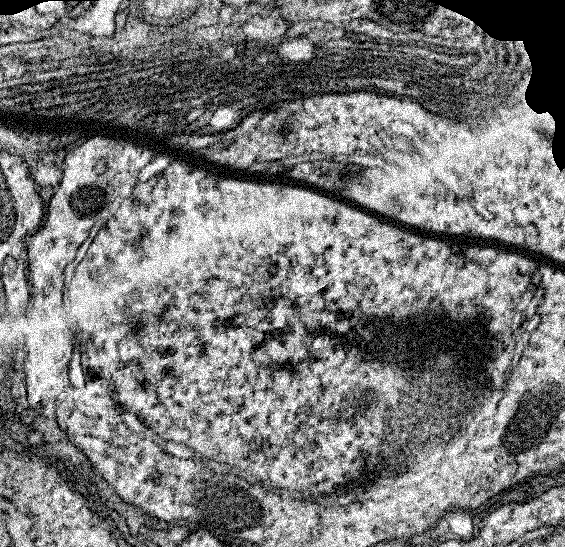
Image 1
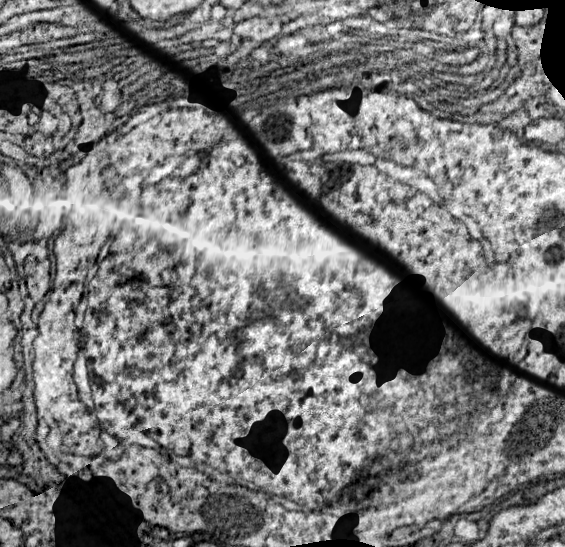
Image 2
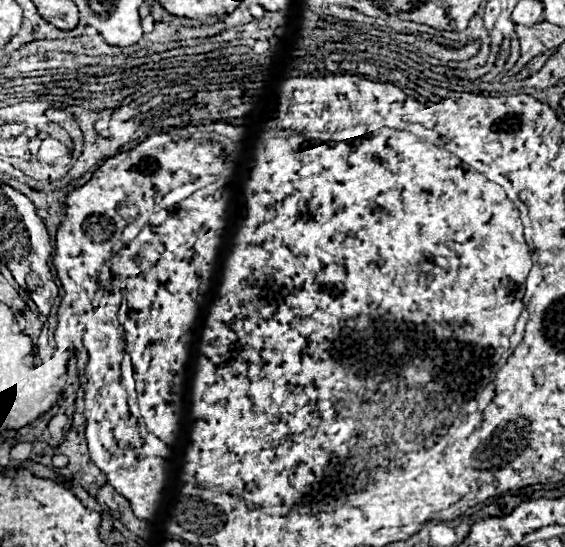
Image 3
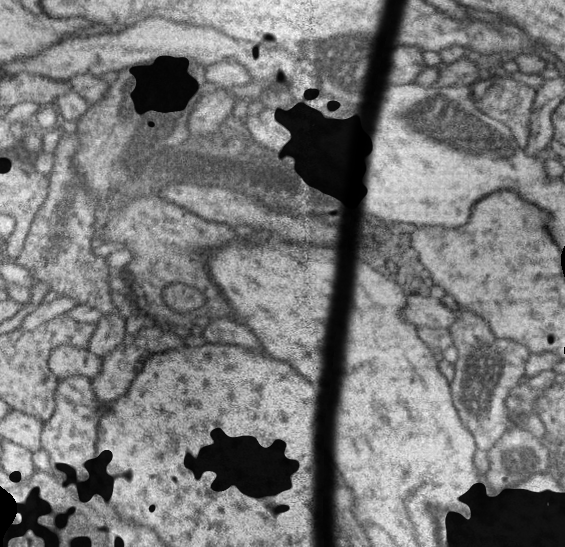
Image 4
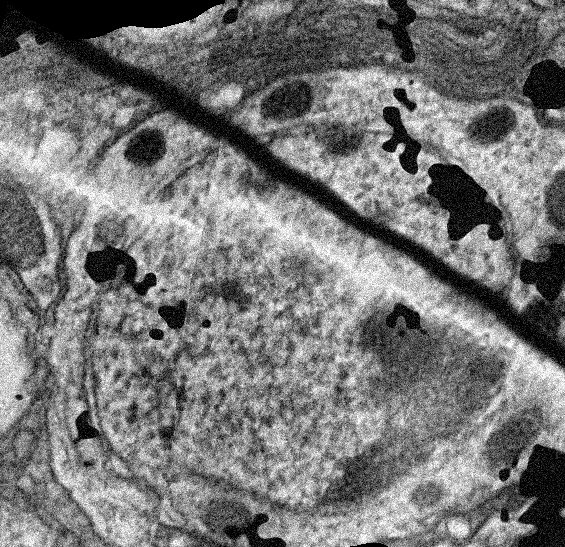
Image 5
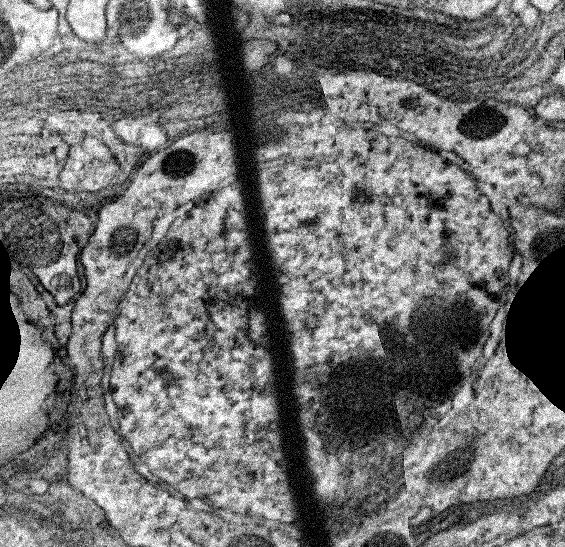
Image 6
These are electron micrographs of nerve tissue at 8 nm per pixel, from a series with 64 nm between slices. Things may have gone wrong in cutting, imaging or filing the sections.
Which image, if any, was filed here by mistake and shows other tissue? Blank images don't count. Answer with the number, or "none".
4

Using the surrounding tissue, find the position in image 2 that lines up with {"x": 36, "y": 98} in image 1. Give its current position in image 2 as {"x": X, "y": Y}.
{"x": 54, "y": 56}

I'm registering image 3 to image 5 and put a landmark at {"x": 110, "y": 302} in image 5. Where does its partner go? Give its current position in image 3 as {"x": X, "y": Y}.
{"x": 137, "y": 287}

